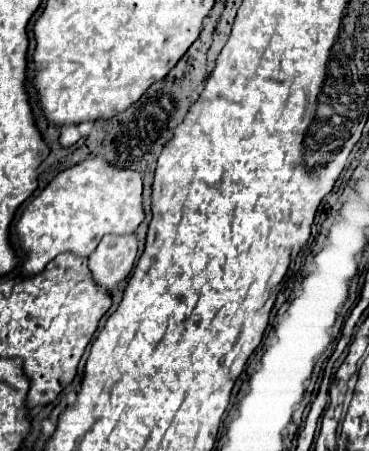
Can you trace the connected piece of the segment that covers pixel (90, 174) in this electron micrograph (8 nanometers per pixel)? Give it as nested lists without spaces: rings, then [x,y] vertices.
[[[88,158],[70,166],[54,176],[54,180],[26,206],[20,222],[16,224],[20,246],[26,254],[22,264],[22,276],[34,276],[46,268],[46,264],[56,258],[56,254],[72,252],[76,256],[90,256],[102,236],[108,234],[130,234],[144,220],[142,206],[142,176],[130,168],[116,168],[106,158]]]

